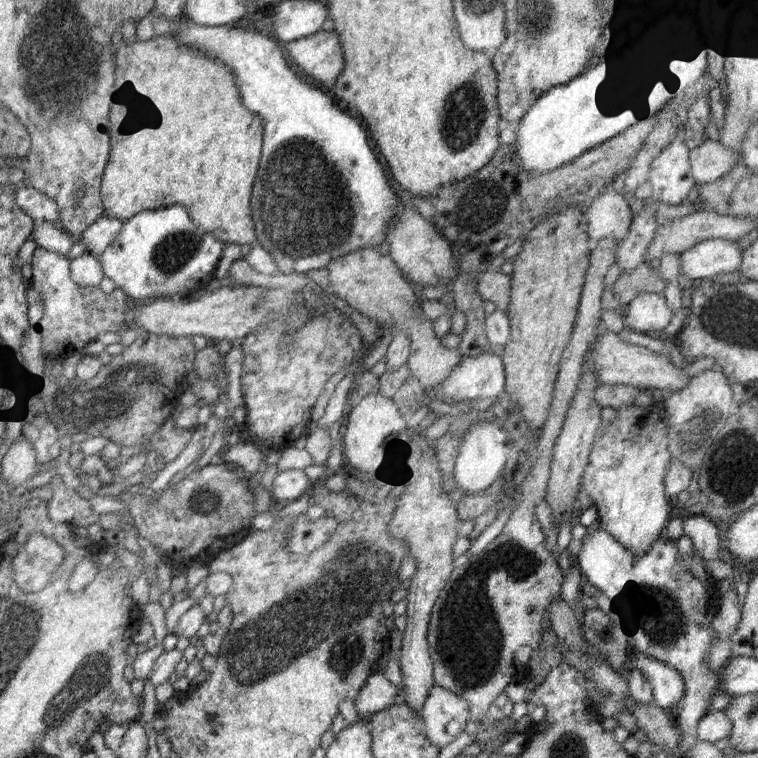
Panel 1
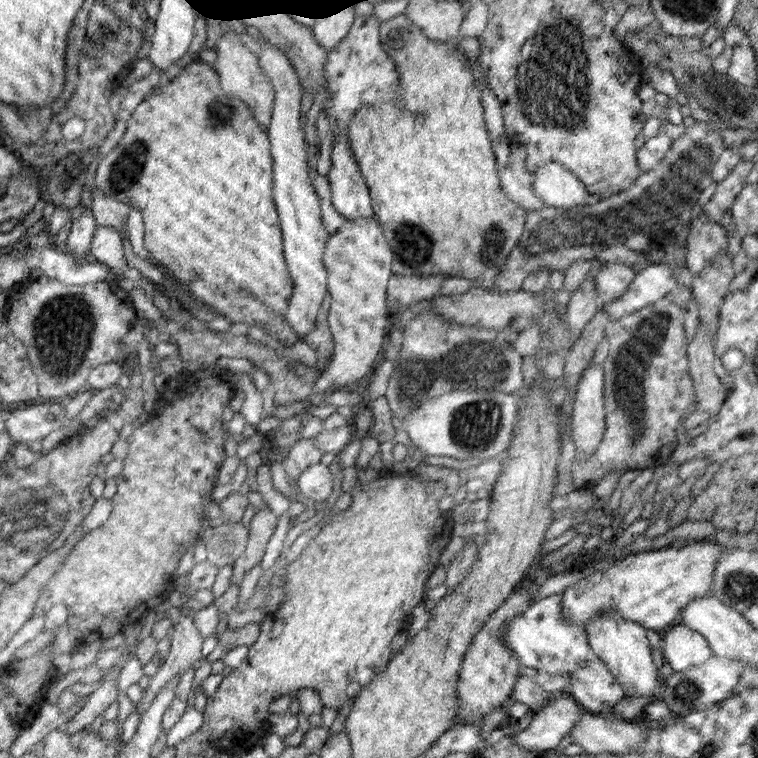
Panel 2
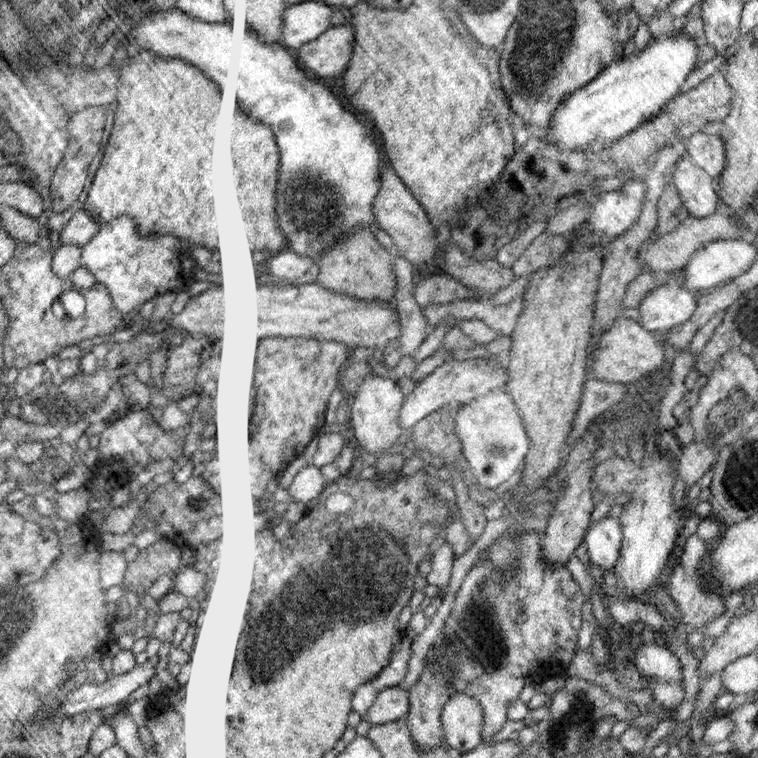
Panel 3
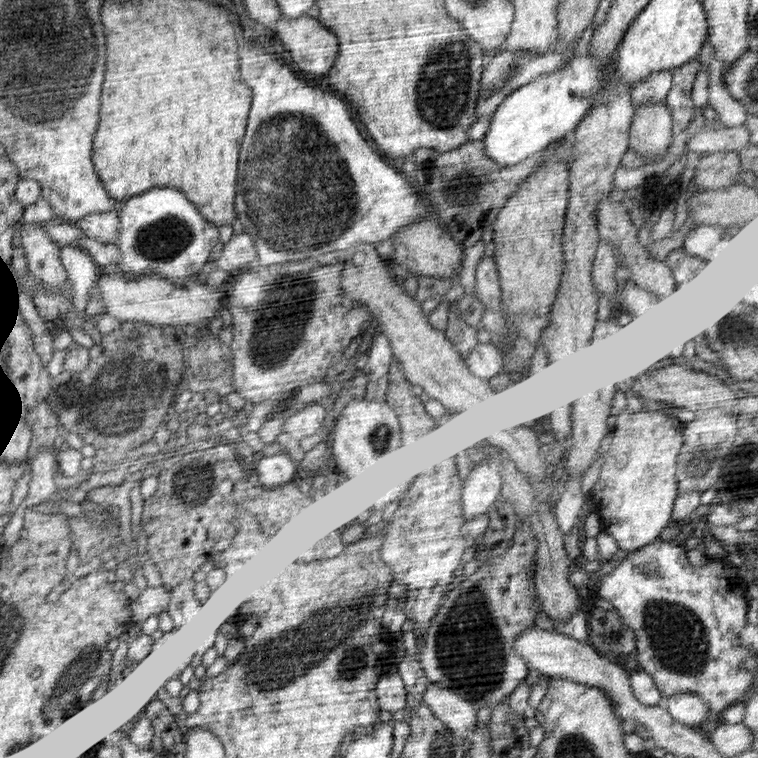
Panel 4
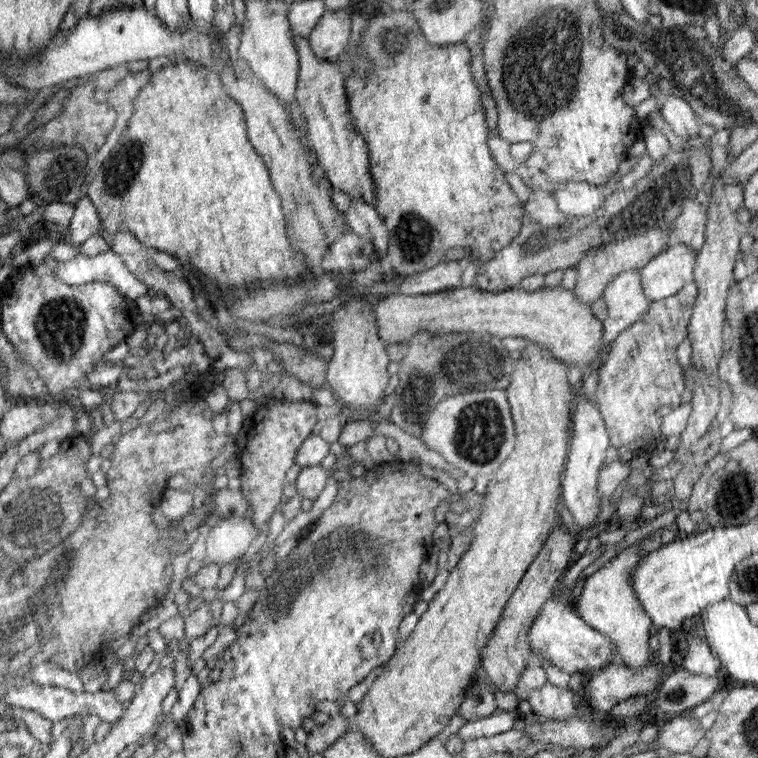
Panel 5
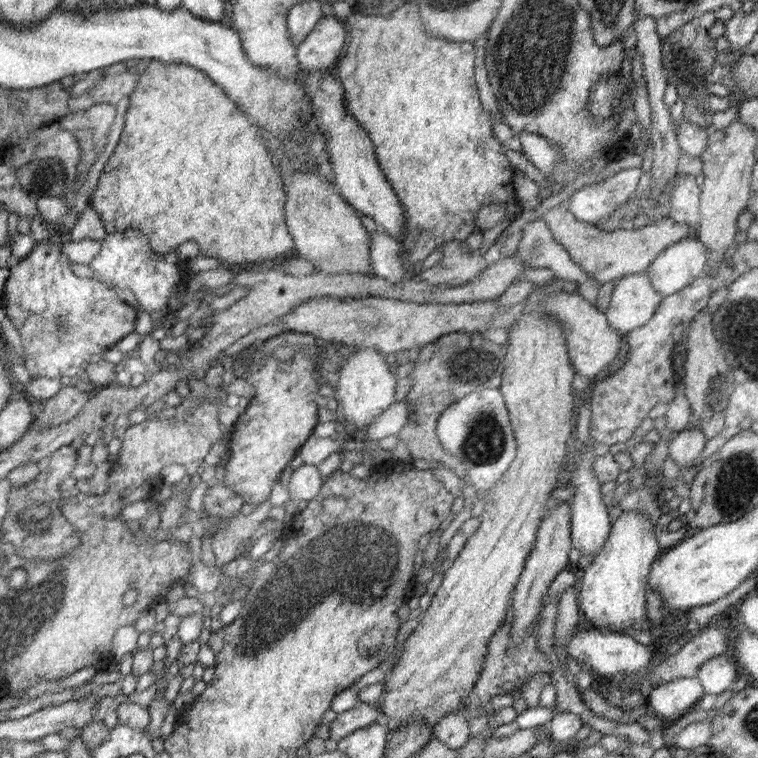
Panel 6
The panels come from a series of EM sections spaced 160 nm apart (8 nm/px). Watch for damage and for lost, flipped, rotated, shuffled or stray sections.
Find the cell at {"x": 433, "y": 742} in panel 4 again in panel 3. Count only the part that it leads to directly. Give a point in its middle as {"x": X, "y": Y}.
{"x": 402, "y": 757}

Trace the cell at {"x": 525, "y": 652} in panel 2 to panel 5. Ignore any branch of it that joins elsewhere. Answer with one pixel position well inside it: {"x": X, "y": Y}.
{"x": 560, "y": 635}

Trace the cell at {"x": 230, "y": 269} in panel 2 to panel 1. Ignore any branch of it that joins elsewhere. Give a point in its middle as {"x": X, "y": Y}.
{"x": 182, "y": 135}

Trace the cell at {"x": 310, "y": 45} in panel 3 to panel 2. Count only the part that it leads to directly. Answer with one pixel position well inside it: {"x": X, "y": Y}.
{"x": 333, "y": 25}

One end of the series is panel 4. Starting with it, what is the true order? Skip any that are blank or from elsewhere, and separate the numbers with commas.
4, 1, 3, 6, 5, 2

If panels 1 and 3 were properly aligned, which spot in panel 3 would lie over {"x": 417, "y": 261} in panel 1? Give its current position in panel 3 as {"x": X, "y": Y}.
{"x": 422, "y": 261}

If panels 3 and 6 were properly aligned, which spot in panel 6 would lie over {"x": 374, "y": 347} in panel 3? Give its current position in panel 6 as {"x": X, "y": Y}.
{"x": 368, "y": 347}

